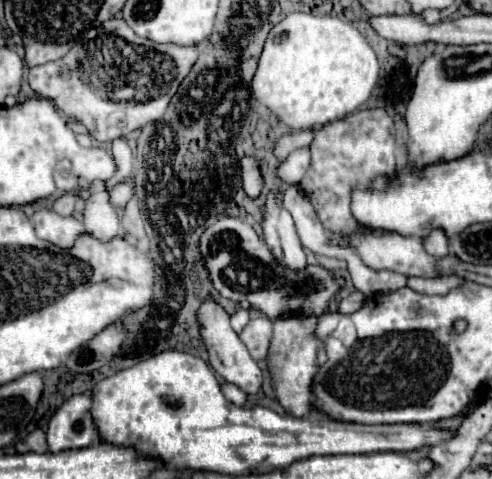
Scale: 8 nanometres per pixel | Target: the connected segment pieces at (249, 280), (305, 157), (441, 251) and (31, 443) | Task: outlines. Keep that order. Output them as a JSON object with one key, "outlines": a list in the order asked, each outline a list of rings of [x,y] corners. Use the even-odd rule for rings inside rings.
{"outlines":[[[[220,218],[200,236],[200,254],[214,282],[214,288],[236,302],[248,300],[254,308],[266,314],[270,320],[284,316],[284,312],[304,312],[304,316],[320,316],[326,312],[330,300],[344,288],[346,280],[334,276],[324,266],[308,264],[304,272],[292,272],[284,268],[274,256],[268,244],[254,232],[254,228],[238,218]]],[[[308,148],[302,150],[294,150],[278,168],[276,168],[276,176],[280,182],[284,184],[292,184],[298,186],[304,178],[304,172],[308,170],[310,164],[310,152]]],[[[436,228],[428,236],[424,236],[422,242],[426,246],[426,252],[432,256],[446,256],[448,254],[448,236],[440,228]]],[[[40,428],[34,430],[32,434],[26,436],[26,440],[20,440],[20,442],[16,444],[16,450],[18,450],[18,452],[46,452],[48,446],[46,446],[46,436],[44,436],[44,432],[42,432]]]]}

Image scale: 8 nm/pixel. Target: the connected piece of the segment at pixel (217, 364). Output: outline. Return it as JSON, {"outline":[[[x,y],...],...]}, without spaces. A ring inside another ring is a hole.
{"outline":[[[208,296],[200,304],[196,316],[198,316],[198,324],[200,324],[200,338],[202,338],[202,342],[206,344],[206,350],[208,350],[208,364],[214,368],[214,372],[218,376],[222,376],[226,382],[236,384],[246,394],[256,394],[262,386],[262,372],[256,366],[256,362],[252,360],[252,356],[248,354],[244,342],[230,328],[228,312],[212,296]]]}

